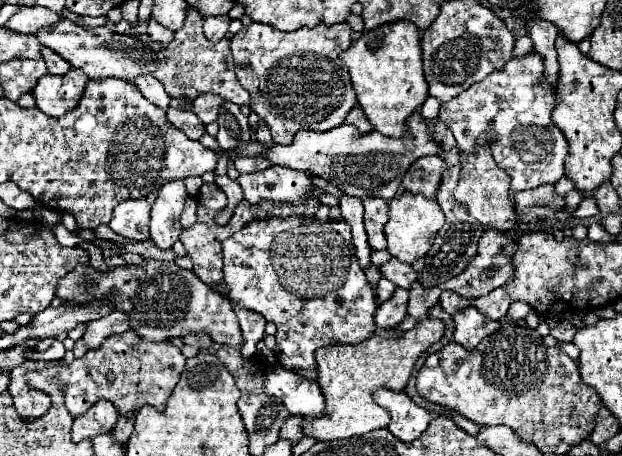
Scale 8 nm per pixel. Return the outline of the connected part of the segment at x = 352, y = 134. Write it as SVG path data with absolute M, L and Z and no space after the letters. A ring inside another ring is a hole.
M414 113L406 119L408 131L406 135L392 139L384 137L378 131L372 133L358 133L356 127L344 123L332 131L316 133L316 131L298 131L292 145L274 145L266 149L262 143L246 143L244 147L238 147L238 151L228 151L226 155L236 155L236 157L266 157L274 165L290 167L296 171L308 171L312 175L318 175L338 187L346 195L354 197L380 197L380 199L392 199L396 195L396 189L402 183L404 173L408 167L424 157L424 155L436 155L440 149L440 143L434 143L428 127L422 119L420 113Z

